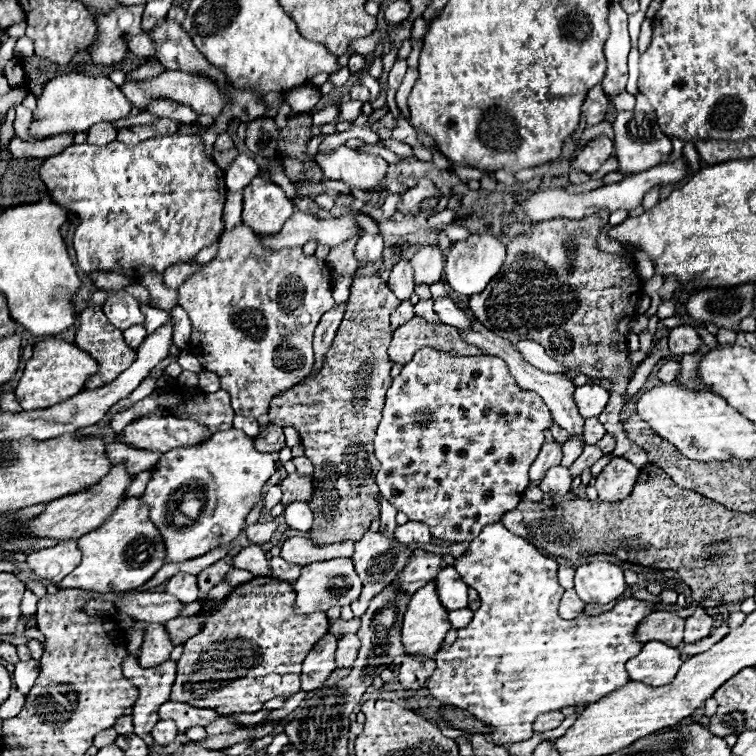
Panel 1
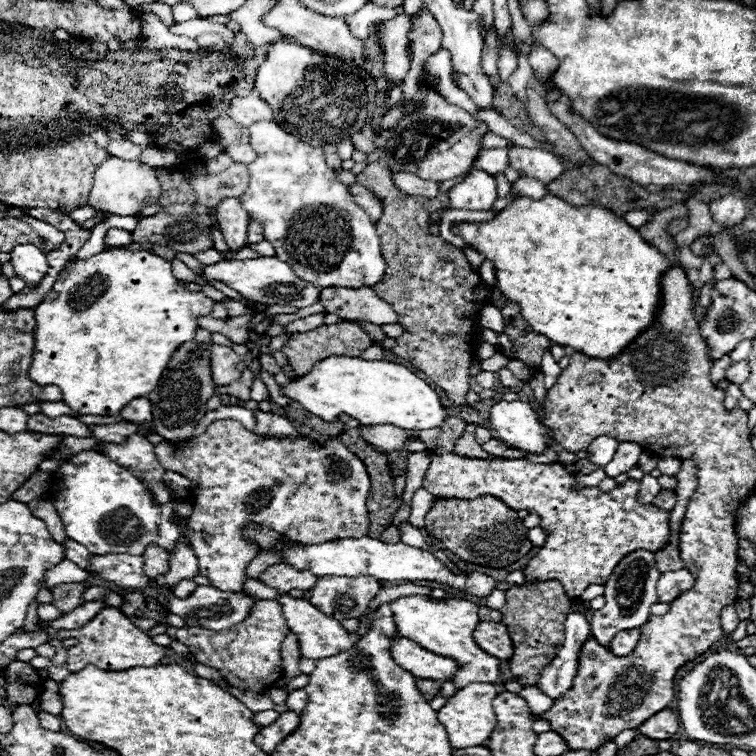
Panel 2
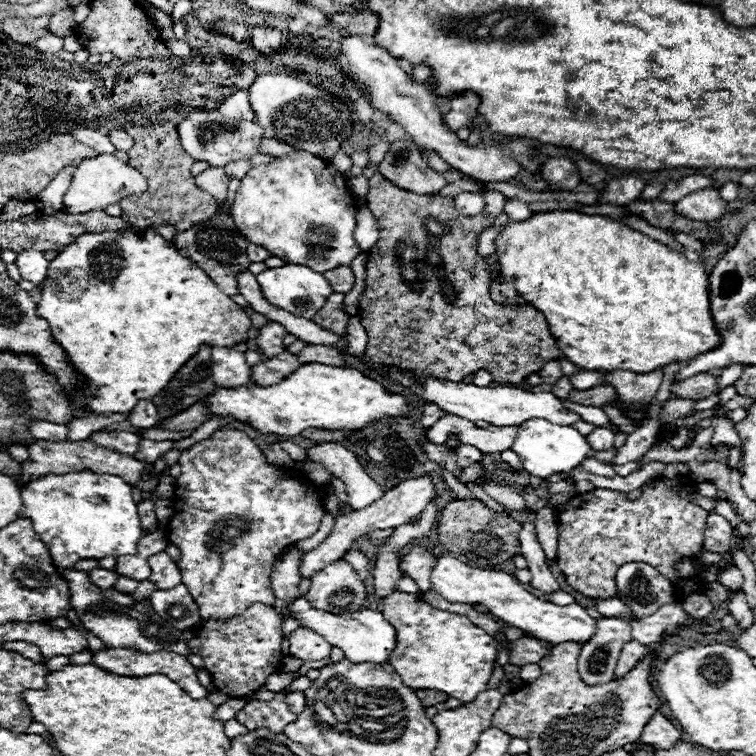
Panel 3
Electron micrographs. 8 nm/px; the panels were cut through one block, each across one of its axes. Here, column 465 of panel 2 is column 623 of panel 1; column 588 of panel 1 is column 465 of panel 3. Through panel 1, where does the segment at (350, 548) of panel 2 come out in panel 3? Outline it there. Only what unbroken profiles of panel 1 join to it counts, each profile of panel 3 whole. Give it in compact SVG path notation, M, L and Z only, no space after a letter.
M438 556L436 566L432 568L430 582L432 582L432 590L438 592L444 600L462 602L462 604L484 604L492 616L524 632L530 632L532 636L552 646L556 642L568 642L568 640L584 644L596 632L596 626L594 626L596 620L590 618L580 604L558 606L546 600L538 600L530 592L526 592L514 576L502 570L472 568L454 556Z

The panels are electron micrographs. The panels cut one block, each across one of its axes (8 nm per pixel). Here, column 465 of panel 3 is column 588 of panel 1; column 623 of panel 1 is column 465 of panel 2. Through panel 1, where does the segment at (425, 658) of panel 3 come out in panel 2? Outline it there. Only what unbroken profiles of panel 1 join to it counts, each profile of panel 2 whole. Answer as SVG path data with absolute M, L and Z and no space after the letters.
M402 596L392 602L394 622L402 636L408 636L414 642L420 642L426 650L432 650L434 654L444 654L444 658L456 658L460 662L460 670L456 670L456 678L450 678L450 682L456 688L464 688L472 682L490 682L494 684L498 680L498 664L500 660L486 654L472 638L476 626L480 624L478 606L468 600L434 600L430 596Z

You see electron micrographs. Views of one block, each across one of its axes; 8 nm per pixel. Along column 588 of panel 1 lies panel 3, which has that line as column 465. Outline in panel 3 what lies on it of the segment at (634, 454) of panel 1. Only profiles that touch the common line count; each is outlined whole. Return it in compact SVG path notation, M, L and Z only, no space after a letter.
M378 172L368 180L370 184L370 192L366 196L366 202L368 202L368 208L372 210L376 222L378 222L378 232L380 232L380 238L376 242L376 246L368 252L368 262L366 262L366 288L360 296L360 302L358 302L358 316L360 316L360 322L362 326L366 328L368 332L368 350L366 354L370 356L370 360L374 362L374 366L400 366L402 370L412 370L416 372L418 376L424 376L424 378L436 378L436 380L464 380L468 374L474 374L476 370L488 370L492 374L494 380L498 382L512 382L512 384L518 384L518 382L524 382L524 378L532 372L538 372L546 362L550 360L556 360L562 356L560 348L558 348L558 342L556 338L552 336L552 332L548 330L548 324L546 324L546 318L542 316L542 312L538 312L532 304L518 304L518 306L500 306L496 304L492 298L490 298L490 272L488 272L488 264L486 260L480 260L476 256L476 240L480 236L480 232L498 216L502 214L504 210L504 204L506 204L506 196L502 192L486 192L486 206L484 206L484 212L478 214L476 218L464 218L462 214L456 214L456 208L452 206L452 198L446 198L446 196L438 196L438 194L414 194L414 192L408 192L408 190L402 190L398 188L396 184L388 182L384 176L380 176Z

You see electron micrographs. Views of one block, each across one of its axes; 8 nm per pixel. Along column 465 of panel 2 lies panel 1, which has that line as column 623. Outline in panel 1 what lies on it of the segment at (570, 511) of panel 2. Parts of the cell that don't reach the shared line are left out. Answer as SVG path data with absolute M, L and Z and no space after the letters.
M612 458L610 464L596 476L598 498L602 502L624 500L634 488L638 474L640 474L640 468L636 468L626 458Z

